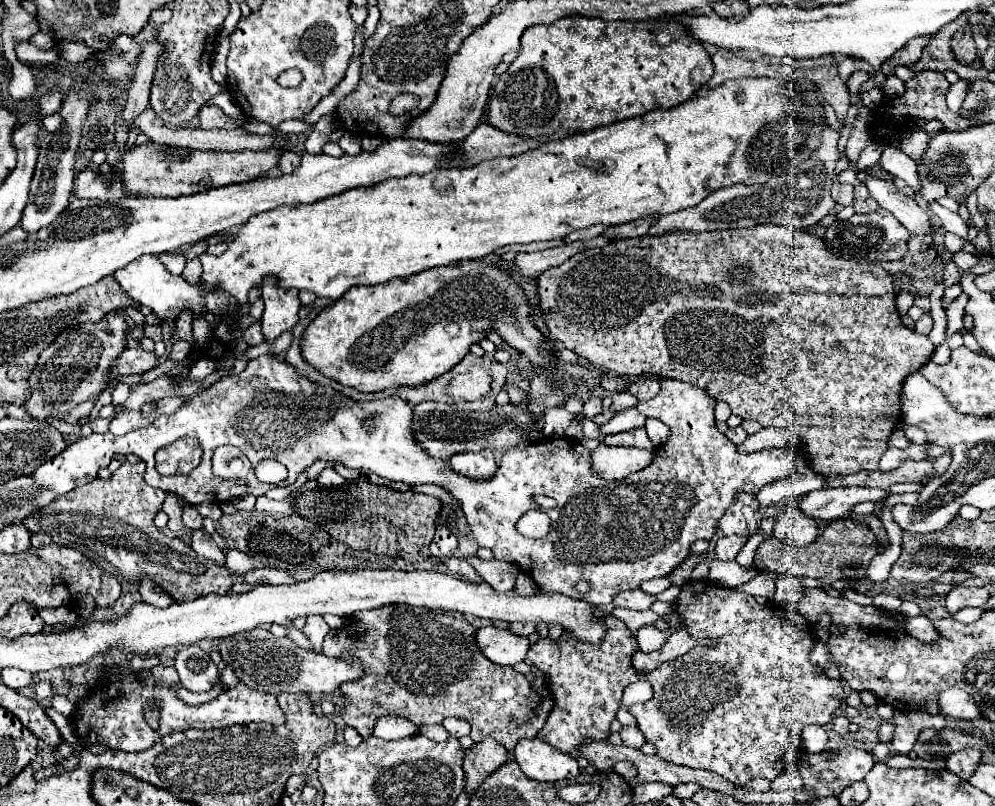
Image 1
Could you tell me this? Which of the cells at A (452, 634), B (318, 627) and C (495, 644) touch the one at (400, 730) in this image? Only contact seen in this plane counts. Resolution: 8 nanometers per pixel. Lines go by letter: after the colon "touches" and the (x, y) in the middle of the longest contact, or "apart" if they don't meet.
A: touches (395, 716)
B: apart
C: apart

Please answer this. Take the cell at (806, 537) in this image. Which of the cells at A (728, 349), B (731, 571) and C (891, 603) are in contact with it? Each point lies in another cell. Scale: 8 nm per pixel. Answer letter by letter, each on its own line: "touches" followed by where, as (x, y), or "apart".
A: apart
B: apart
C: apart

